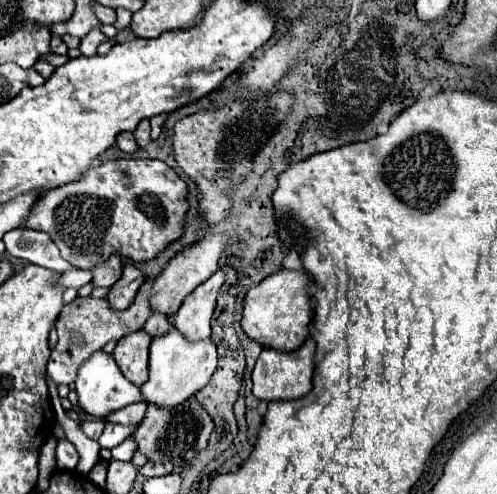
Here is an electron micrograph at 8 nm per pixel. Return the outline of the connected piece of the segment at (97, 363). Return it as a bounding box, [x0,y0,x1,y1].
[75,350,143,416]

